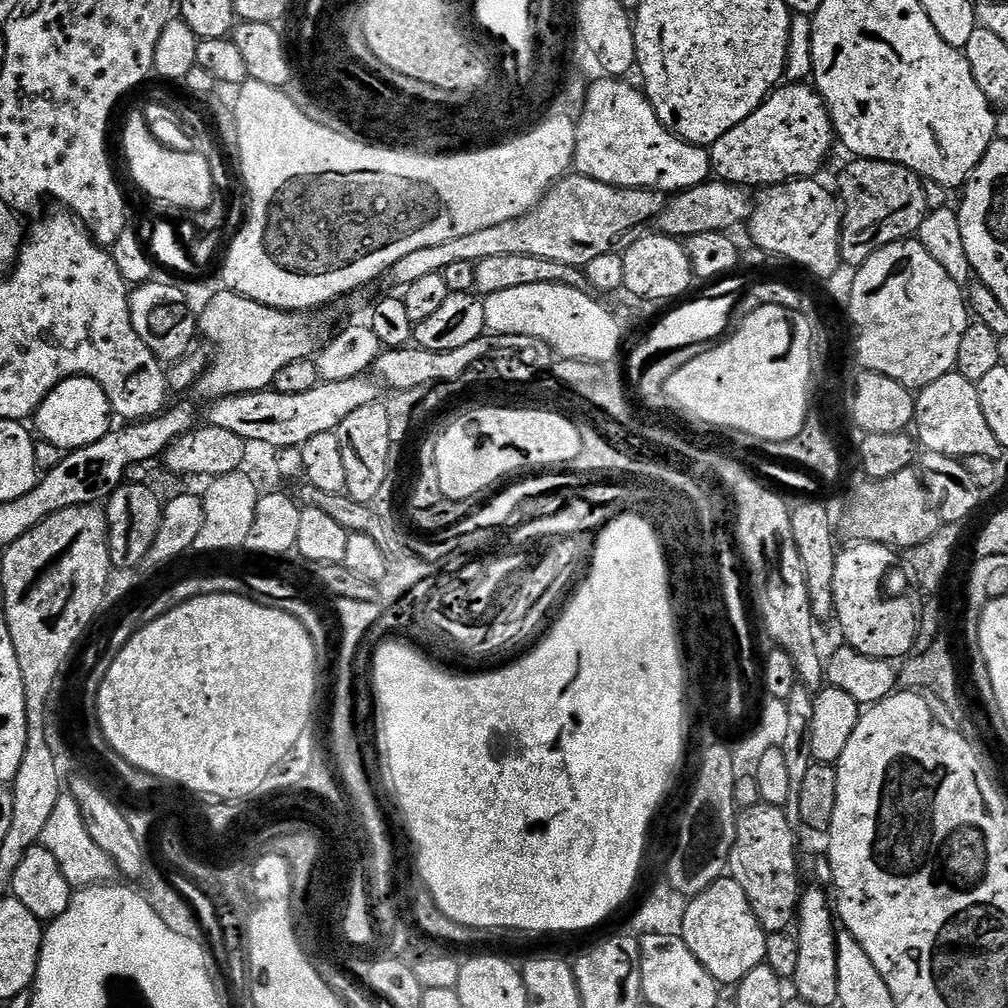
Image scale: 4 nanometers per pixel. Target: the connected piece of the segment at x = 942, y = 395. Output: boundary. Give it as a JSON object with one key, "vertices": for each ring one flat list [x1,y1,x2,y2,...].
{"vertices":[[958,371,942,374,926,387,915,393,916,419,914,421,915,439,925,452,955,456,963,461,968,456,1001,455,1002,449,998,438,994,438,994,430,990,430,986,422,986,414,982,414,982,402,978,402,976,384]]}

